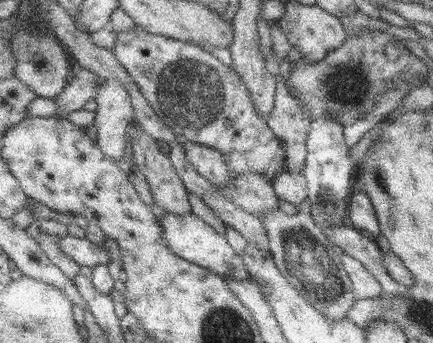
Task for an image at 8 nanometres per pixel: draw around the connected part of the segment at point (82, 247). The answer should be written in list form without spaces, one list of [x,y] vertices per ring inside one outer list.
[[[67,235],[61,239],[61,248],[82,265],[95,268],[97,265],[110,263],[108,248],[98,245],[88,238],[80,239]]]

